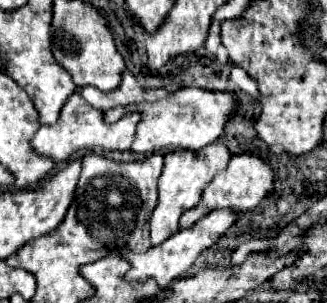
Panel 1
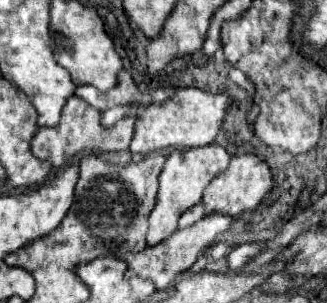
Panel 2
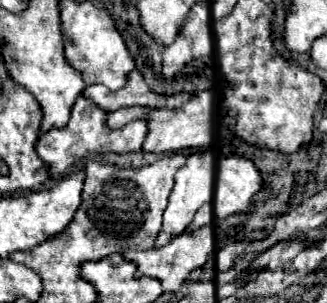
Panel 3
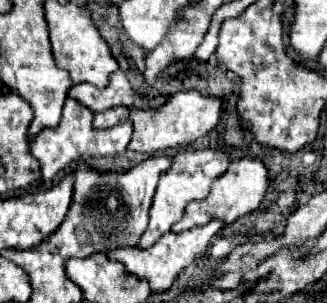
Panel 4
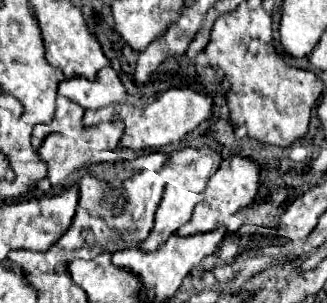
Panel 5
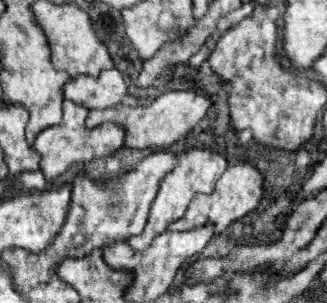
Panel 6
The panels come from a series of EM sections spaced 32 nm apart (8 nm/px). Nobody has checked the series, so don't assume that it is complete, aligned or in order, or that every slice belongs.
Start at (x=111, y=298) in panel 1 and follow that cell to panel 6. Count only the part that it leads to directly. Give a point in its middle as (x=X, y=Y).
(x=100, y=287)

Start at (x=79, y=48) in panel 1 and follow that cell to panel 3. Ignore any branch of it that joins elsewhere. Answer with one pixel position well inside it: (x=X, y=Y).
(x=92, y=43)

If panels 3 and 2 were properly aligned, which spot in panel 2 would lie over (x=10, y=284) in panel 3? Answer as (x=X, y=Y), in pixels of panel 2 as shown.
(x=2, y=284)

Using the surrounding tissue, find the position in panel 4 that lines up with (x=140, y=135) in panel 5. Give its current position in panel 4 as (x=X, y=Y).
(x=147, y=139)

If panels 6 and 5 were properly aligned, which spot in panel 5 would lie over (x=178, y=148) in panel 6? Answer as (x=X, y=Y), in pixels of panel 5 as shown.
(x=173, y=148)

